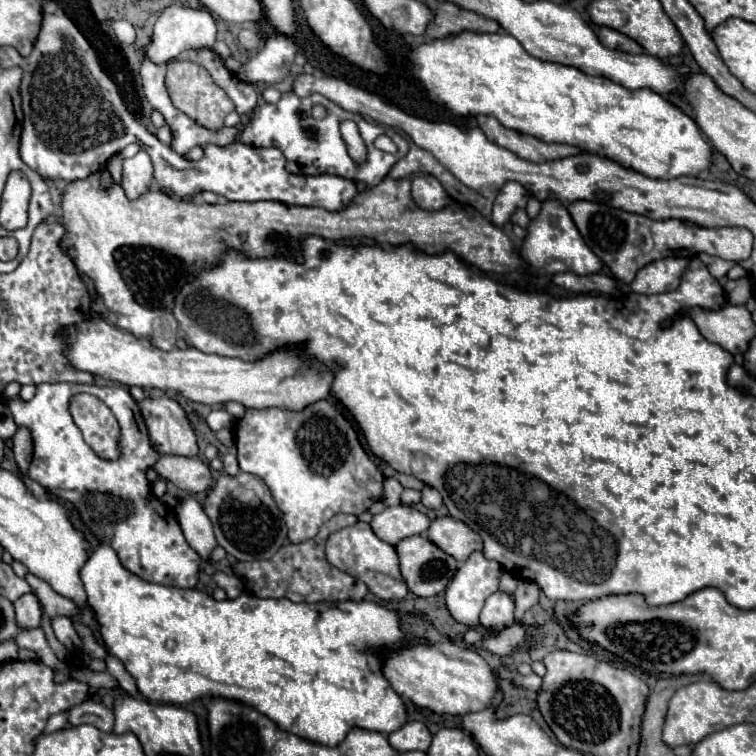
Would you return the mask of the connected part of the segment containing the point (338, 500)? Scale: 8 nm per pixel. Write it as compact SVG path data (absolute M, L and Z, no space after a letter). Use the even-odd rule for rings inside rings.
M334 399L316 401L296 413L290 409L246 409L242 419L238 419L234 425L234 439L240 469L266 481L276 499L276 505L284 513L288 539L292 543L312 539L320 525L338 513L364 513L382 495L384 475L372 457L364 451L352 421L344 415L342 405Z

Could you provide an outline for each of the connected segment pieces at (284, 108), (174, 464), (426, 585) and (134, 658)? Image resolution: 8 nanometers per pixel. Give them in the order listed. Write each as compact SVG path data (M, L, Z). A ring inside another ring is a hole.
M294 91L284 93L282 99L274 105L266 103L266 105L258 107L254 111L252 119L248 123L244 123L242 133L240 133L240 141L246 143L246 145L252 145L252 147L276 147L276 149L280 149L286 157L286 169L294 175L330 173L330 175L340 175L340 177L352 179L352 181L364 181L368 187L378 185L388 175L392 165L408 153L408 141L398 131L394 131L392 127L368 123L364 117L340 109L330 99L326 99L324 95L314 93L314 95L308 95L308 97L298 97ZM314 105L322 105L326 109L324 119L310 117ZM344 119L352 119L358 125L360 135L362 135L362 139L368 147L368 161L364 165L356 165L346 151L346 145L340 137L340 121L344 121ZM382 133L386 133L398 145L398 153L390 155L390 153L378 151L374 147L374 139Z
M160 455L152 467L162 479L172 481L178 489L188 493L208 491L212 487L212 475L204 461L180 457L180 455Z
M424 535L406 537L404 541L400 541L396 545L396 553L398 553L398 559L400 559L400 573L404 577L404 583L408 585L408 591L414 593L416 597L434 597L434 595L438 595L440 591L446 589L446 585L450 583L450 579L454 577L454 573L458 569L458 563L454 561L454 557L440 551Z
M100 543L100 547L92 553L88 563L82 567L80 577L82 577L82 583L84 583L86 593L88 593L88 603L96 611L96 619L100 623L102 639L108 647L108 653L112 653L114 657L118 657L124 663L126 671L134 677L138 691L148 701L184 705L184 703L190 703L202 695L242 701L242 703L254 707L256 711L264 713L272 721L276 721L276 725L280 729L296 733L308 741L322 743L322 745L338 745L352 727L362 727L362 729L380 731L380 733L392 733L406 723L404 701L392 687L388 687L388 681L382 675L380 657L376 653L366 653L366 647L392 647L392 649L396 649L396 647L404 645L404 633L398 629L400 617L396 611L390 611L378 603L372 603L372 601L342 601L342 603L332 603L332 605L330 603L292 603L288 599L260 599L252 593L242 593L234 601L228 601L228 599L214 601L210 595L206 595L198 589L176 589L176 587L166 587L166 585L158 585L158 583L148 583L148 581L136 577L134 573L130 573L128 569L122 567L116 551L108 543Z

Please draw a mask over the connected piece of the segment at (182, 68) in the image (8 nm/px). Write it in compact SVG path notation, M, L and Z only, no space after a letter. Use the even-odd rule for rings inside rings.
M172 61L166 71L166 89L176 109L180 109L182 113L192 117L198 125L204 125L206 129L214 131L222 129L226 115L234 111L234 105L230 97L224 93L224 89L220 89L212 81L210 73L202 65L196 65L194 61Z

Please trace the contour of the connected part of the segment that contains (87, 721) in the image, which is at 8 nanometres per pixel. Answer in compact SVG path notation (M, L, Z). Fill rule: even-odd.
M88 699L70 709L68 723L70 725L96 725L100 731L110 733L114 727L114 713L100 701Z

